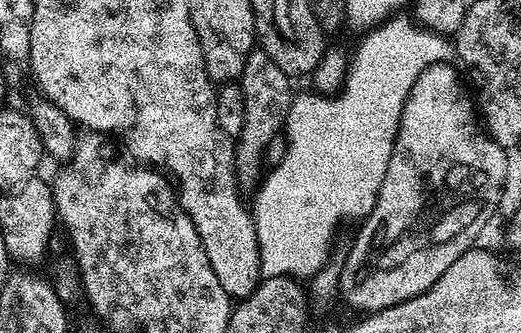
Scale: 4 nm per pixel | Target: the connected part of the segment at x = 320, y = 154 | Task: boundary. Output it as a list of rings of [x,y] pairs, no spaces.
[[[393,16],[388,20],[372,27],[369,34],[357,46],[357,51],[352,51],[349,64],[349,74],[345,78],[345,84],[340,90],[333,93],[308,92],[309,94],[298,93],[294,97],[289,115],[285,118],[283,127],[283,137],[286,141],[285,154],[272,167],[273,171],[264,175],[260,183],[261,191],[257,194],[257,203],[252,203],[251,213],[253,223],[257,225],[257,239],[259,240],[259,256],[261,257],[261,273],[265,278],[283,278],[292,276],[298,280],[312,279],[313,275],[320,272],[329,261],[331,251],[334,249],[333,237],[337,234],[337,225],[345,222],[348,218],[364,219],[365,215],[370,214],[373,205],[377,202],[379,188],[383,184],[383,176],[387,176],[387,166],[393,155],[393,149],[397,143],[397,133],[401,123],[401,113],[405,107],[407,96],[419,80],[419,76],[429,66],[434,66],[437,62],[449,62],[454,57],[455,46],[446,35],[439,34],[435,30],[426,30],[424,26],[418,24],[412,17],[401,18],[402,16]]]

